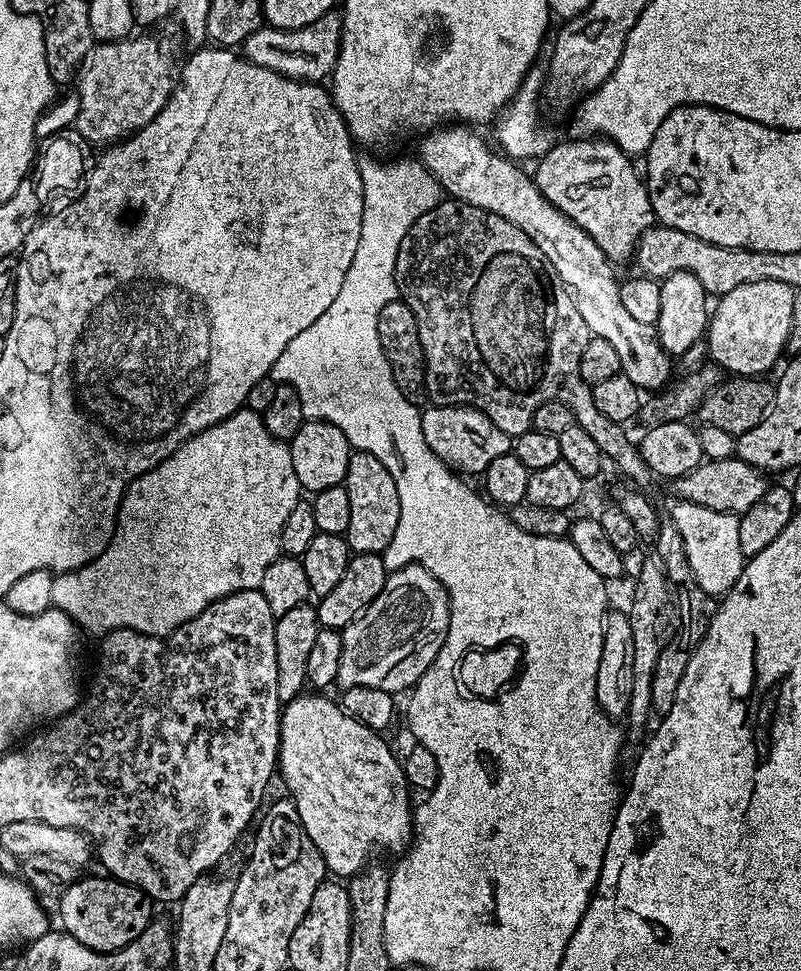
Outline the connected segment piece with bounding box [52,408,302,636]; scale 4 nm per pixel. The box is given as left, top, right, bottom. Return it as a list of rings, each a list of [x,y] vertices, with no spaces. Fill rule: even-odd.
[[[247,408],[240,409],[234,415],[227,416],[222,422],[202,430],[198,435],[190,437],[185,444],[170,458],[166,458],[146,474],[133,480],[124,492],[124,501],[120,504],[120,515],[116,517],[116,532],[108,544],[108,549],[101,556],[94,558],[86,566],[75,568],[73,572],[61,572],[54,582],[53,605],[61,608],[81,629],[101,628],[101,633],[107,634],[114,628],[129,628],[147,636],[168,636],[176,628],[181,628],[190,618],[202,614],[206,606],[218,602],[223,596],[229,596],[242,590],[259,589],[262,574],[266,574],[266,566],[281,555],[280,535],[282,527],[280,520],[286,520],[291,510],[294,510],[301,499],[302,489],[294,471],[291,447],[285,442],[274,438],[266,430],[264,419],[259,414]]]

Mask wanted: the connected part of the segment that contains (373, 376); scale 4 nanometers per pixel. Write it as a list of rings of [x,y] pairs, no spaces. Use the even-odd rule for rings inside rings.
[[[361,155],[358,163],[362,178],[362,234],[358,250],[354,250],[354,262],[346,270],[338,298],[330,302],[318,322],[306,326],[278,354],[272,372],[280,372],[279,379],[291,384],[298,398],[302,398],[305,420],[325,420],[338,426],[353,449],[374,454],[393,475],[402,464],[416,458],[426,442],[420,425],[421,409],[398,390],[380,345],[378,314],[382,306],[398,296],[396,259],[402,238],[422,214],[440,205],[442,196],[439,191],[424,192],[426,169],[419,159],[375,160]]]

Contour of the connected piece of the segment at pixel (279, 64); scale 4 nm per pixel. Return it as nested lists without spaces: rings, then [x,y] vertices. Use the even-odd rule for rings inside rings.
[[[331,12],[301,28],[273,28],[261,26],[244,39],[244,59],[274,70],[290,80],[324,82],[331,77],[332,67],[340,52],[340,16]]]

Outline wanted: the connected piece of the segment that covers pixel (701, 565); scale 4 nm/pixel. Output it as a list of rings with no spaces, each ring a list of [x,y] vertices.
[[[687,502],[679,505],[674,527],[681,536],[682,556],[688,559],[688,568],[694,583],[715,598],[723,597],[738,582],[746,563],[738,542],[740,516],[735,512],[715,512]]]

